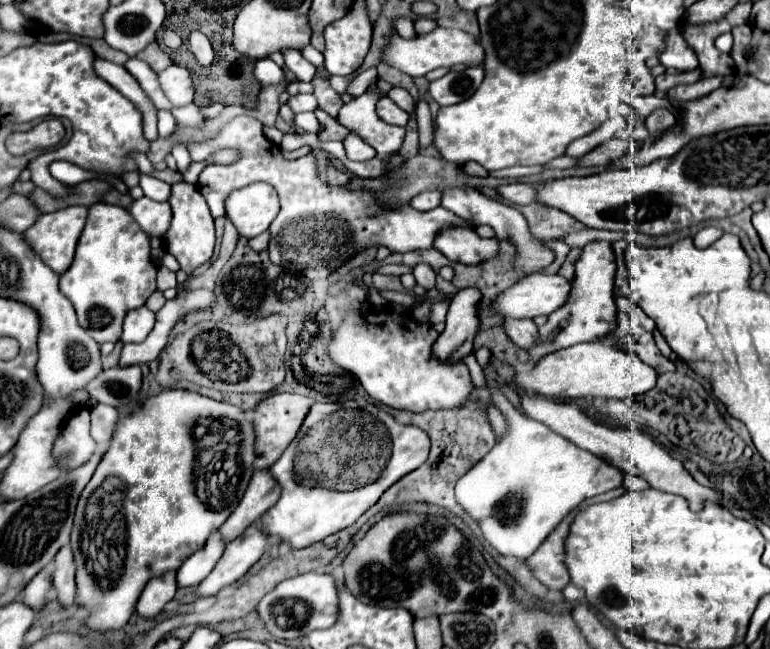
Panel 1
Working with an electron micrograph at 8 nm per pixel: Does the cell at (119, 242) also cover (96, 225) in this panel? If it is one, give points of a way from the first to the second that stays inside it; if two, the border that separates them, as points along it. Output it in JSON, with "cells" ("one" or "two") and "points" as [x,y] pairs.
{"cells":"one","points":[[120,246],[115,252]]}

